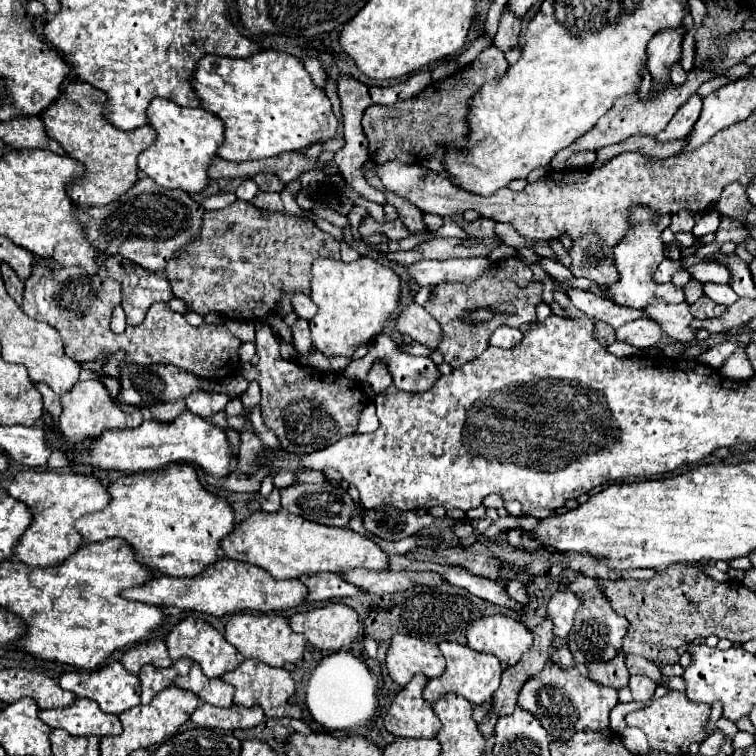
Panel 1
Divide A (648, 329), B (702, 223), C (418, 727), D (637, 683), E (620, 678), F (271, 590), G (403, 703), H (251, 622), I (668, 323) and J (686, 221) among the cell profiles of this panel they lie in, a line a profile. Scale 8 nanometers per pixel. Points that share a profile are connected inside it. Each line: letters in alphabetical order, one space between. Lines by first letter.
A
B
C G
D
E
F
H
I
J

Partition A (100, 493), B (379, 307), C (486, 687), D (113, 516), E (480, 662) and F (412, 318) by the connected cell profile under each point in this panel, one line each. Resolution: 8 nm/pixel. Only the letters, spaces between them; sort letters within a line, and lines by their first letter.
A
B
C E
D
F

